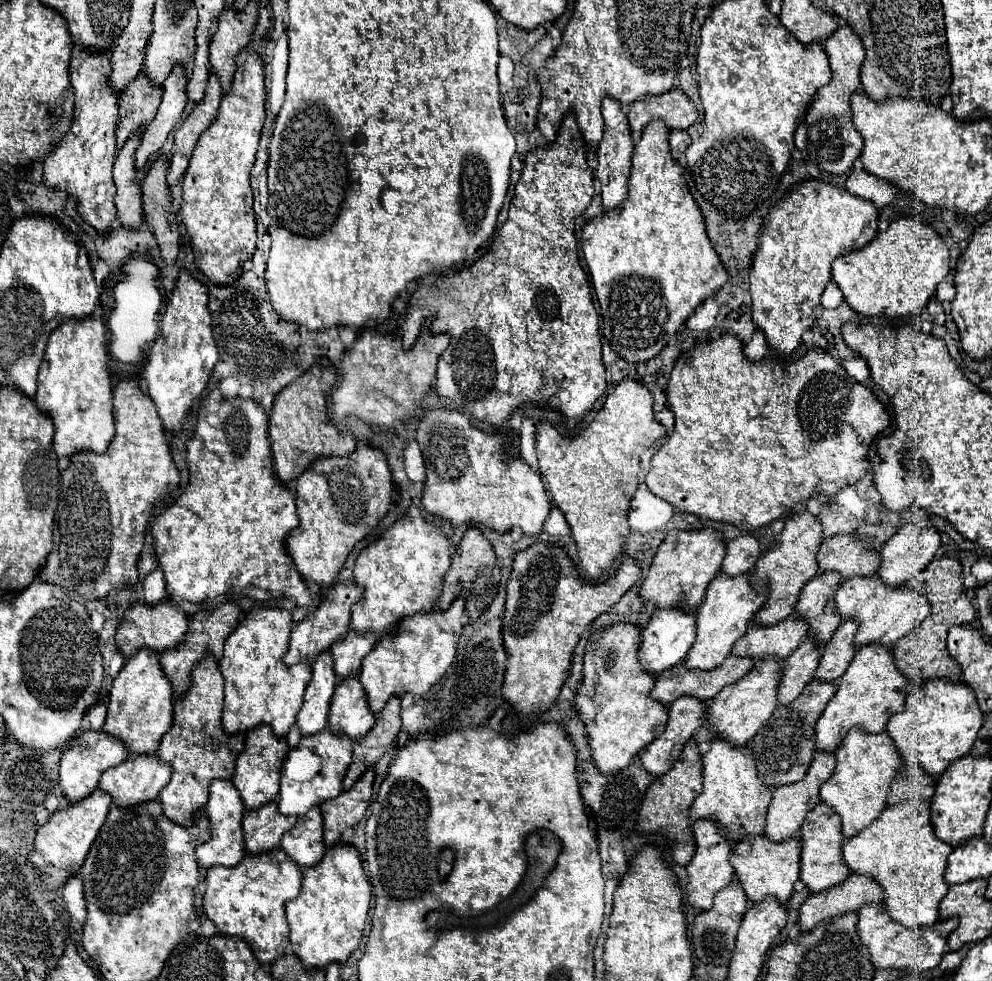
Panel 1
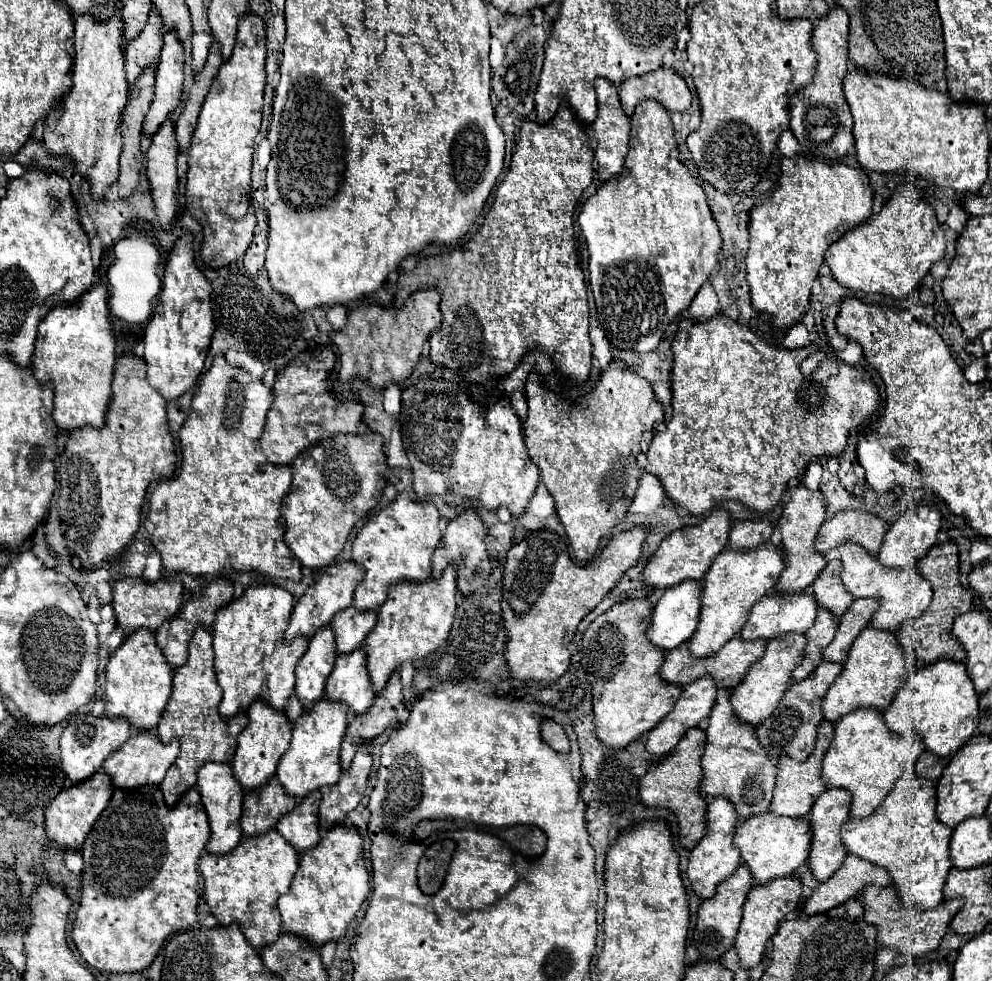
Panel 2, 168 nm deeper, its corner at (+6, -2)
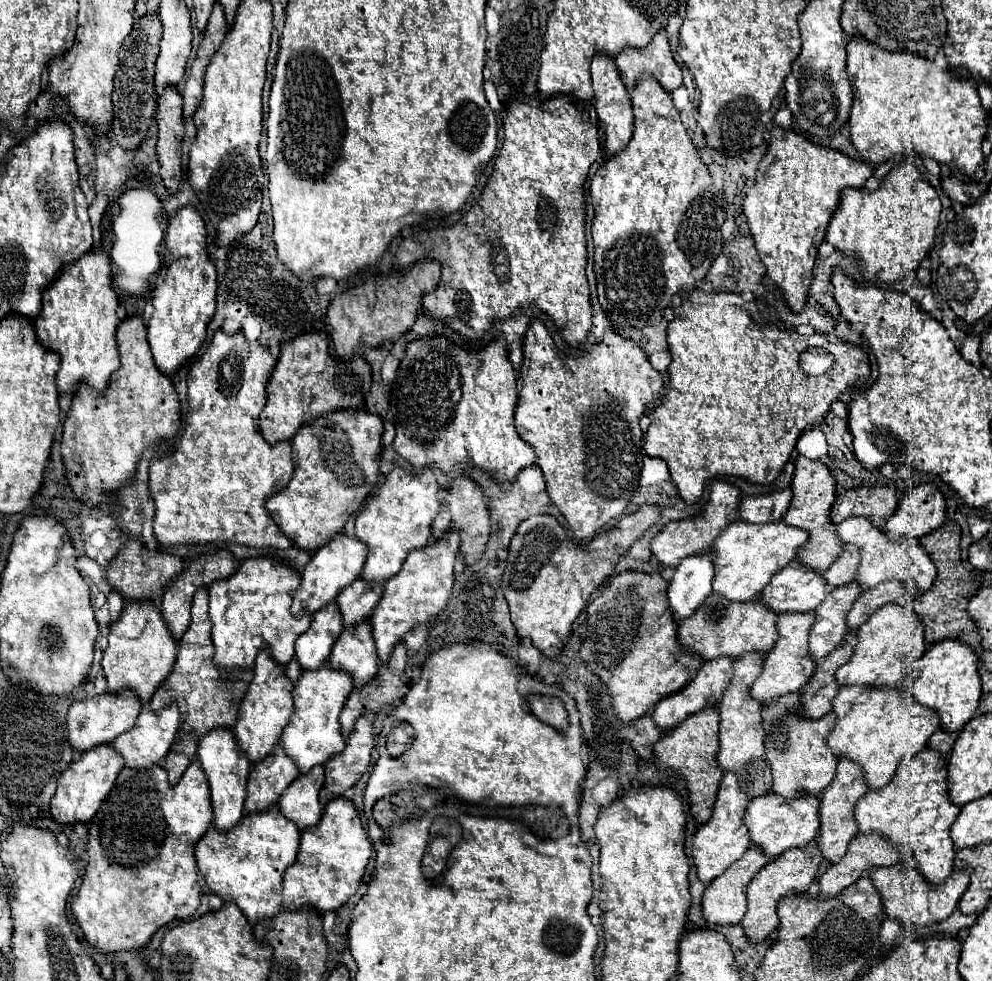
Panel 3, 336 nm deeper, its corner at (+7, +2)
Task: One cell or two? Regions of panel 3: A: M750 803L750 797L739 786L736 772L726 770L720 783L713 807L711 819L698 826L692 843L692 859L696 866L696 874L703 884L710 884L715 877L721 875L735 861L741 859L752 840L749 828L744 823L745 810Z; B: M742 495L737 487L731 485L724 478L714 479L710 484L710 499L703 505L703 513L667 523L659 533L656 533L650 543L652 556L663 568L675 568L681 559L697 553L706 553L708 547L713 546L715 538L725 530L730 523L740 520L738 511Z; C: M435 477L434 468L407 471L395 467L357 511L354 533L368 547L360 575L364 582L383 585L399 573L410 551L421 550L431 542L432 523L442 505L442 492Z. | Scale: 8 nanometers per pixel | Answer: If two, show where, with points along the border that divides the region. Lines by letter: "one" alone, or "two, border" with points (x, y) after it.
A: one
B: one
C: one

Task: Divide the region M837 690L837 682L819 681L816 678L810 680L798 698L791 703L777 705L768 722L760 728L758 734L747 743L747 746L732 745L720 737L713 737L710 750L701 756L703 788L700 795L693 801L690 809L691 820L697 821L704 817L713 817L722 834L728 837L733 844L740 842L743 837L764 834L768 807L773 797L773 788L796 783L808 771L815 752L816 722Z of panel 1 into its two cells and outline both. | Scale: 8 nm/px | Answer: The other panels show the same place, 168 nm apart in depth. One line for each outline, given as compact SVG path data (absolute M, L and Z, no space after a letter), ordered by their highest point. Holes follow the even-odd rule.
M814 678L808 682L794 701L777 705L768 722L747 743L749 751L755 758L756 768L762 782L775 788L796 783L804 777L814 758L816 722L837 690L837 682L819 681Z
M713 737L710 750L702 755L703 788L690 809L691 820L713 817L723 835L731 842L743 837L762 835L765 831L768 807L773 788L759 778L756 761L747 746L736 746L720 737Z

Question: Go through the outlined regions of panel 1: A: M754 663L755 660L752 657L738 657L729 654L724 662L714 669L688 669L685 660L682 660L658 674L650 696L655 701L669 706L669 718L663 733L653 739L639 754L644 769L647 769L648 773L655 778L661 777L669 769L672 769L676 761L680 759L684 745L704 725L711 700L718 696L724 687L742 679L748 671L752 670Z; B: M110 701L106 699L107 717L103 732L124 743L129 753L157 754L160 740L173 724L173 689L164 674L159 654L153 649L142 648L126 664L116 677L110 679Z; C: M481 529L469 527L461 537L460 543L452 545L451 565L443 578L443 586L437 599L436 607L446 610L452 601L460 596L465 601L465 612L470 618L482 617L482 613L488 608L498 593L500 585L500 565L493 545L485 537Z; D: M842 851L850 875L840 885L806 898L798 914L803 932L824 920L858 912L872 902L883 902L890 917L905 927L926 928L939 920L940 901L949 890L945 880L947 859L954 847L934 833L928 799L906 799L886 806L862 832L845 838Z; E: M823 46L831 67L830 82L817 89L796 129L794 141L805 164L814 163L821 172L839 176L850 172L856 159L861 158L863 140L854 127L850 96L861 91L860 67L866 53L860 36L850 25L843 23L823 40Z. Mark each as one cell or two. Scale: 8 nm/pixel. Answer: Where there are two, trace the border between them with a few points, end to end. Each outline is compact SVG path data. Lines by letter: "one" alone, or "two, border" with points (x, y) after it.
A: two, border (708, 703), (692, 694), (683, 694), (668, 705)
B: one
C: one
D: two, border (851, 872), (866, 874), (873, 878), (883, 889), (883, 901)
E: one

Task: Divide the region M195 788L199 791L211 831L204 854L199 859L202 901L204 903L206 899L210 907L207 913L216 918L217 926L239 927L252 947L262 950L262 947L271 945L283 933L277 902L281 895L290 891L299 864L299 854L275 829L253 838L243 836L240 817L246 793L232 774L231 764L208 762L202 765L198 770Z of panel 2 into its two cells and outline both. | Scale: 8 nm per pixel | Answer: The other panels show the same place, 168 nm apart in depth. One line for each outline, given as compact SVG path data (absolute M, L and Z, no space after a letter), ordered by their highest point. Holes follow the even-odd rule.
M208 762L202 765L198 770L195 788L199 791L211 831L204 852L228 855L244 838L240 828L240 817L246 793L232 774L231 764L225 763Z
M272 829L262 835L253 838L243 838L228 855L212 855L204 852L199 859L199 874L201 879L202 901L208 903L210 909L207 913L212 914L218 921L217 926L237 926L245 939L257 950L274 943L283 933L281 916L277 909L277 902L281 895L290 891L292 880L296 875L299 864L299 854L286 840Z

